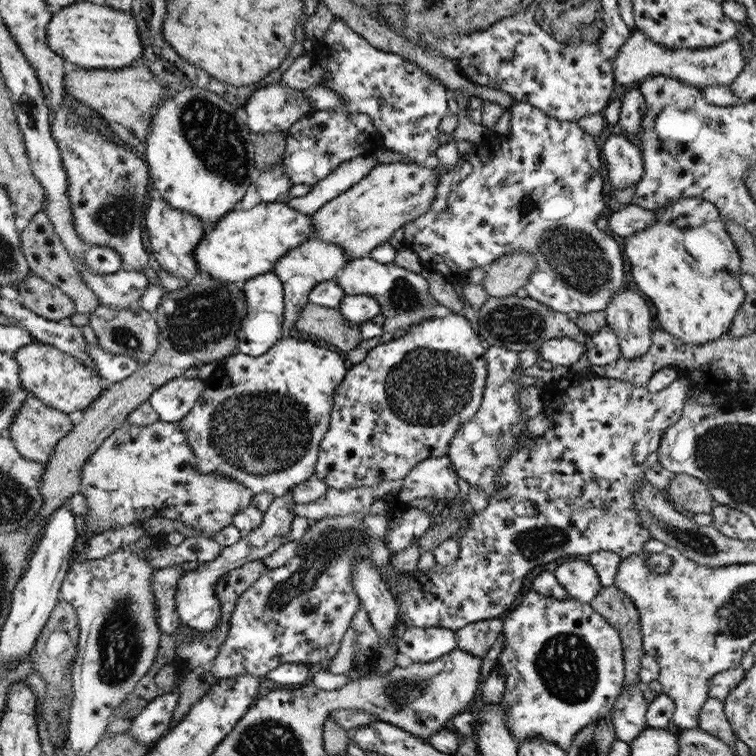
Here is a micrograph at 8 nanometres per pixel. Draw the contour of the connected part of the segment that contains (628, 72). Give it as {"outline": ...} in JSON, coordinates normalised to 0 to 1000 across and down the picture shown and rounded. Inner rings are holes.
{"outline":[[[837,40],[816,67],[811,78],[810,95],[816,123],[819,123],[833,116],[840,108],[847,110],[854,103],[869,99],[892,103],[911,114],[929,116],[964,112],[984,87],[983,62],[975,50],[934,65],[885,65],[885,62],[858,54],[858,49],[853,49],[848,41]]]}

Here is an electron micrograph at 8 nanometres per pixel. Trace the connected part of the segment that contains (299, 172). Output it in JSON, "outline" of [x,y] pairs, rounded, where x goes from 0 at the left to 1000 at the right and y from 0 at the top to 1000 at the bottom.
{"outline":[[[418,147],[414,152],[393,159],[392,164],[373,175],[377,183],[377,204],[373,218],[377,230],[382,233],[386,243],[406,243],[414,247],[417,242],[427,238],[438,226],[451,216],[470,209],[487,208],[499,196],[504,196],[504,180],[499,183],[499,173],[493,160],[483,151],[460,151],[452,147]]]}

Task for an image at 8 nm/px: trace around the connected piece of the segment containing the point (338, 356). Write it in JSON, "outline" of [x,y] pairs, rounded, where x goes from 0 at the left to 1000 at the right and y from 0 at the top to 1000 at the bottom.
{"outline":[[[392,443],[384,444],[380,448],[372,447],[366,450],[360,460],[356,460],[343,472],[329,472],[328,470],[311,466],[311,468],[291,476],[276,499],[267,497],[270,516],[266,516],[258,534],[237,557],[239,571],[245,574],[242,578],[246,581],[250,594],[255,598],[257,611],[261,612],[262,622],[266,627],[292,627],[292,630],[298,630],[298,632],[303,632],[303,635],[329,646],[335,655],[356,651],[356,653],[361,653],[362,659],[377,653],[385,643],[409,634],[415,627],[415,615],[419,612],[425,579],[435,563],[435,550],[443,513],[456,500],[459,488],[460,480],[450,466],[430,463],[423,456],[418,458]]]}

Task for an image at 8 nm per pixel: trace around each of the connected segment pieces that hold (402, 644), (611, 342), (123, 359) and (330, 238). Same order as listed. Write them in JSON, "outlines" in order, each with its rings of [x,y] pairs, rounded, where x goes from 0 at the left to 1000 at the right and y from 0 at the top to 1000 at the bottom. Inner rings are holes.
{"outlines":[[[[536,828],[530,843],[525,844],[524,853],[524,862],[536,865],[546,876],[562,877],[575,873],[575,870],[586,868],[586,865],[591,865],[595,860],[602,858],[602,840],[599,839],[599,833],[591,833],[578,828],[570,831]]],[[[803,431],[788,442],[779,443],[778,452],[772,458],[772,468],[784,484],[803,484],[820,476],[815,446]]],[[[112,454],[111,468],[128,484],[130,497],[148,507],[169,500],[181,488],[181,479],[176,474],[138,466],[124,455]]],[[[501,216],[456,254],[433,265],[411,284],[411,316],[451,325],[459,344],[483,340],[530,299],[546,294],[567,275],[578,251],[574,220],[549,216]]]]}

